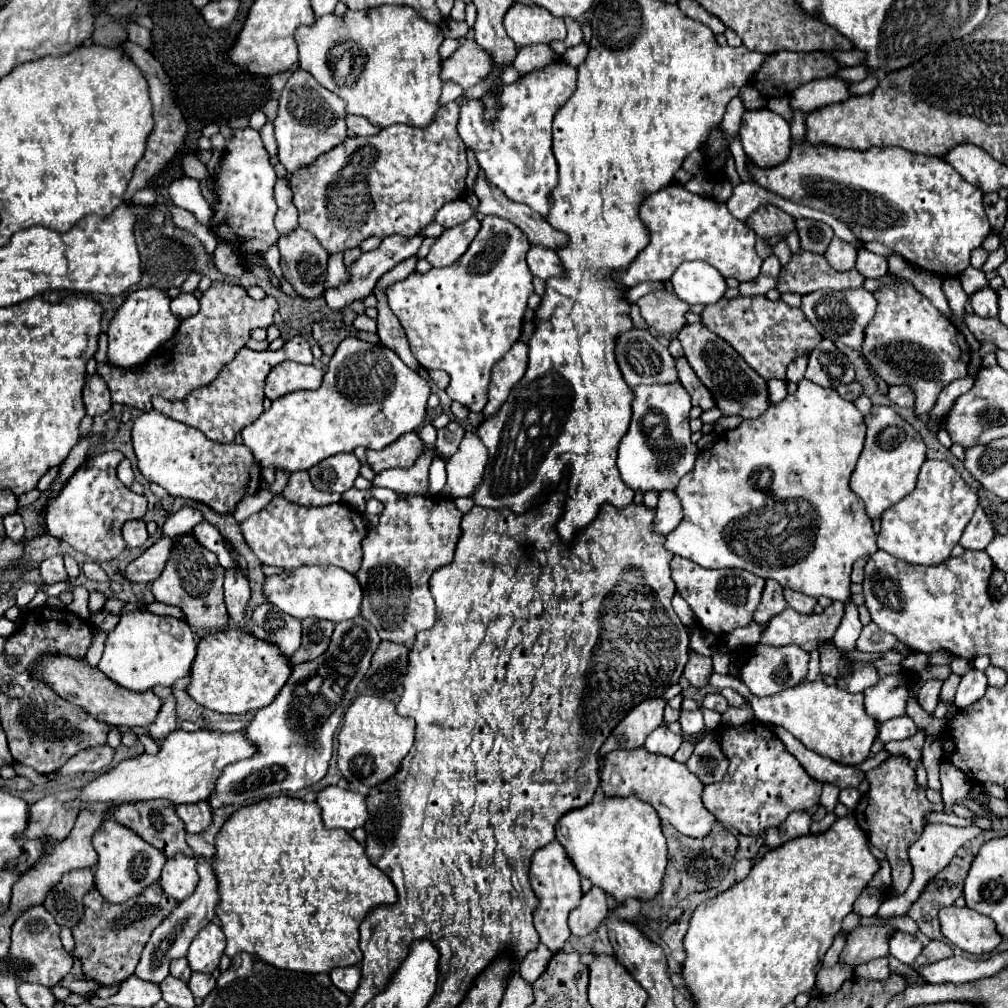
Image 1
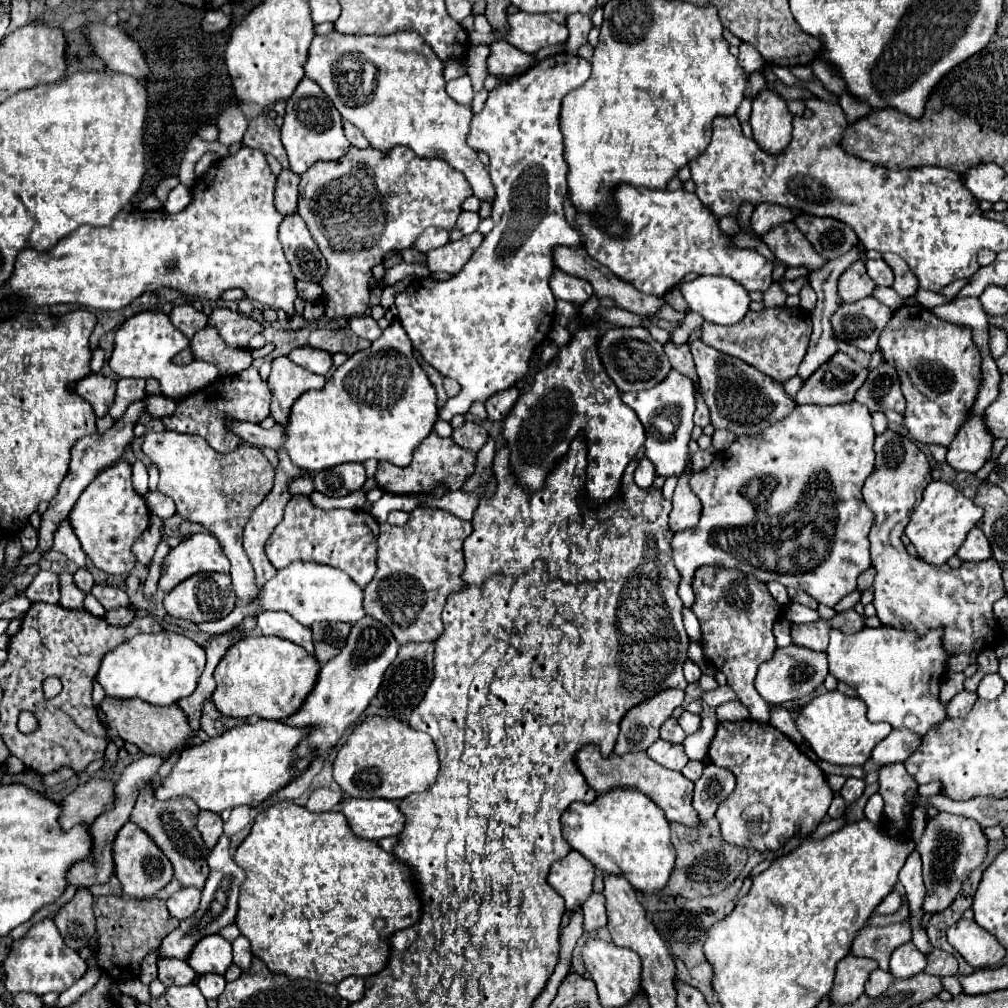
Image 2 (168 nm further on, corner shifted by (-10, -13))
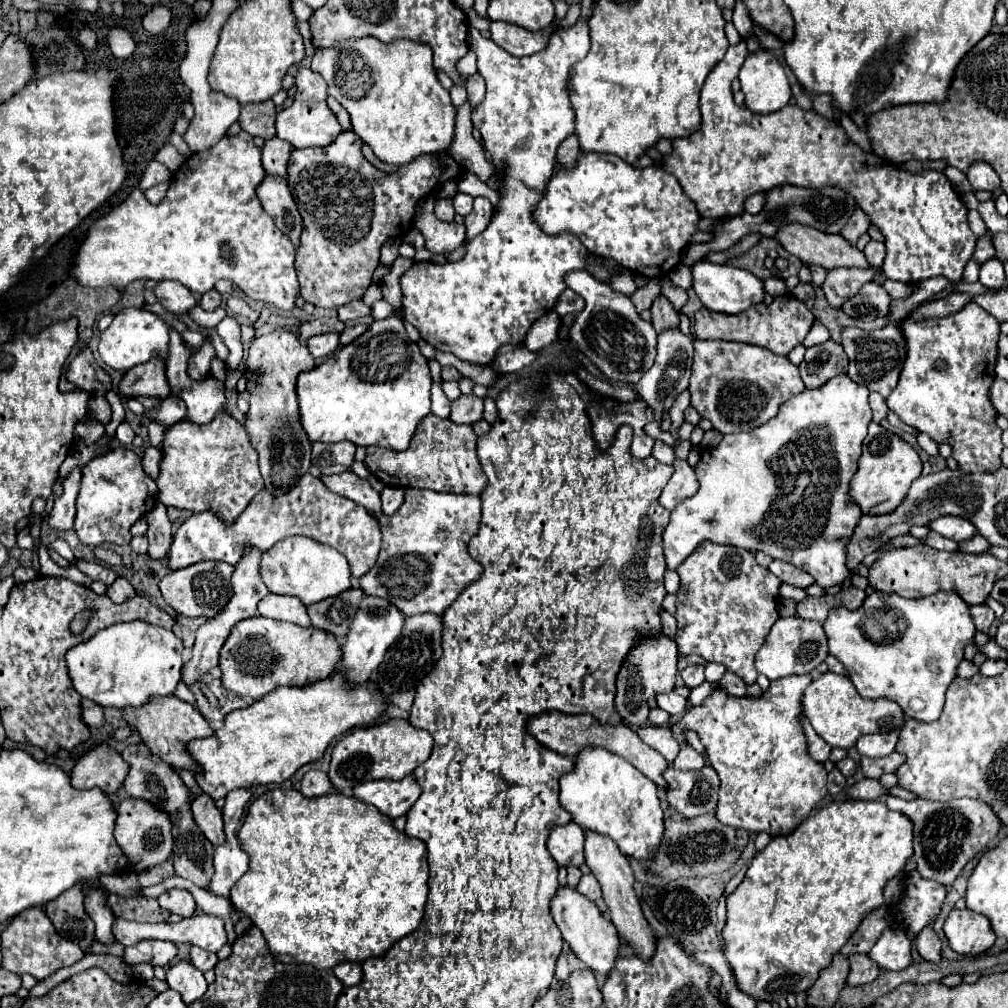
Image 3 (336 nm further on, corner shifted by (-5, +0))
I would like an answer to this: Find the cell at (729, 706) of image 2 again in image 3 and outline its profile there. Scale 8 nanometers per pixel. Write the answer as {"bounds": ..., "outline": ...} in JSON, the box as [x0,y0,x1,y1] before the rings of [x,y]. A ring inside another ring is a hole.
{"bounds":[719,671,747,697],"outline":[[[725,671],[723,679],[719,681],[719,685],[727,691],[727,693],[733,693],[735,697],[743,697],[747,693],[747,685],[743,683],[743,679],[731,671]]]}

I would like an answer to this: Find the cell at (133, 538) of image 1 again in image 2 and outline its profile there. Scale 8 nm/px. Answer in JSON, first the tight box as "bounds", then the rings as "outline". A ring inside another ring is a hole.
{"bounds":[132,514,162,566],"outline":[[[150,514],[148,528],[142,532],[142,536],[132,546],[132,552],[134,552],[136,560],[148,566],[152,562],[152,556],[156,552],[156,546],[160,542],[160,538],[162,538],[162,520],[156,514]]]}

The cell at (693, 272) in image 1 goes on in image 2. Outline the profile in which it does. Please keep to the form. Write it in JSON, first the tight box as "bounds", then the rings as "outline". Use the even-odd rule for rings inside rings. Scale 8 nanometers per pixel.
{"bounds":[682,276,750,326],"outline":[[[698,276],[682,284],[682,296],[690,310],[722,326],[740,322],[750,304],[748,292],[728,276]]]}

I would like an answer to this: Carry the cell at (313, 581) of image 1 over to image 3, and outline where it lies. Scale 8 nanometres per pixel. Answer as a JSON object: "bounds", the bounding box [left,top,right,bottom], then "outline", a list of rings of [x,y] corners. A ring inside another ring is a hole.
{"bounds":[261,535,351,605],"outline":[[[301,535],[277,541],[261,555],[261,579],[271,593],[299,597],[305,605],[333,597],[351,587],[351,571],[345,555]]]}

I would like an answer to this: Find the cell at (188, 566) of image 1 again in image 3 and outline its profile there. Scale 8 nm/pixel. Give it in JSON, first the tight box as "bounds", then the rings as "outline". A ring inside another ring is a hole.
{"bounds":[159,561,235,619],"outline":[[[201,561],[201,563],[167,573],[159,583],[161,595],[179,615],[211,619],[229,603],[233,595],[233,587],[231,587],[233,571],[235,567],[223,561]]]}

